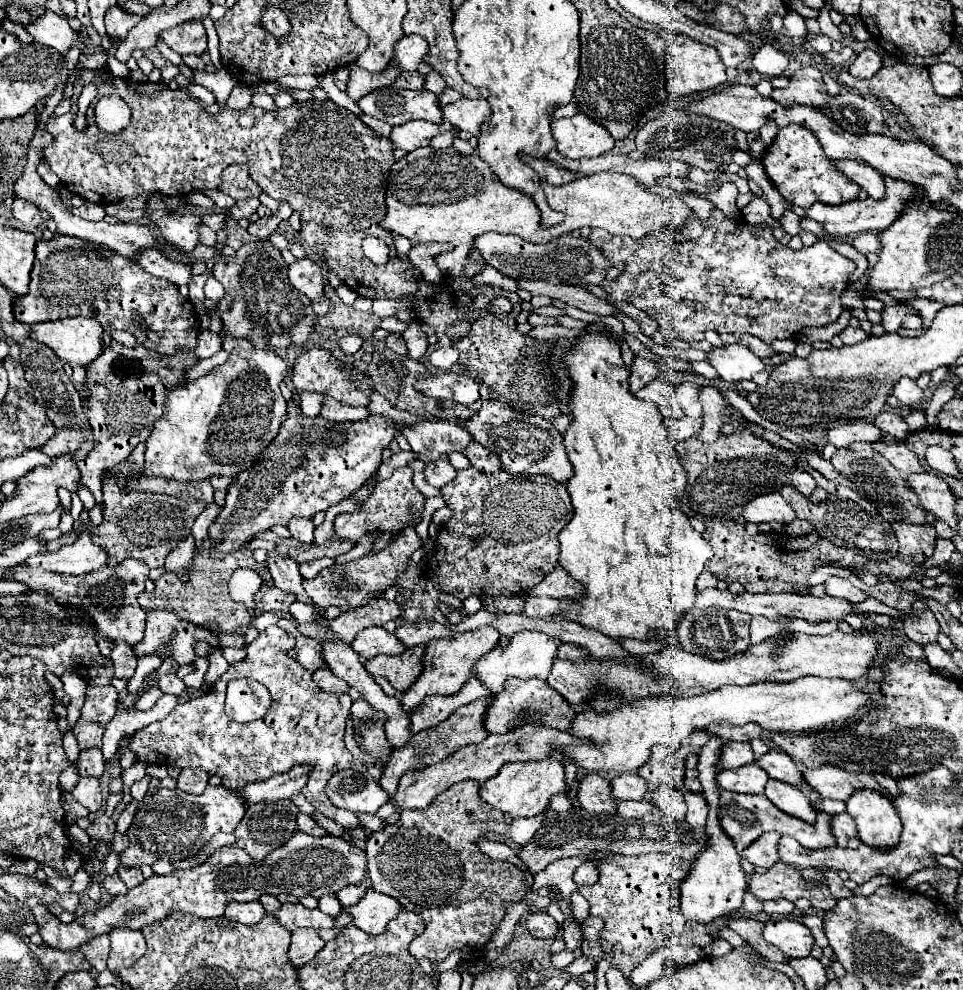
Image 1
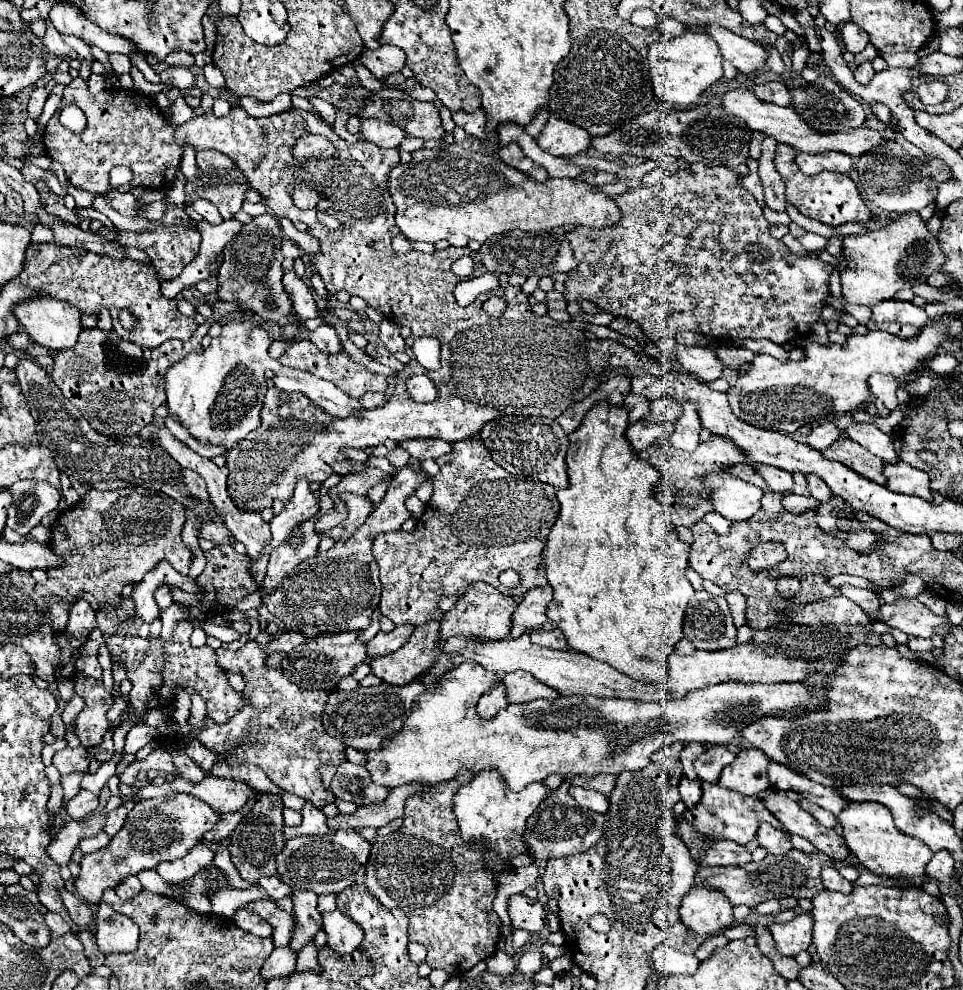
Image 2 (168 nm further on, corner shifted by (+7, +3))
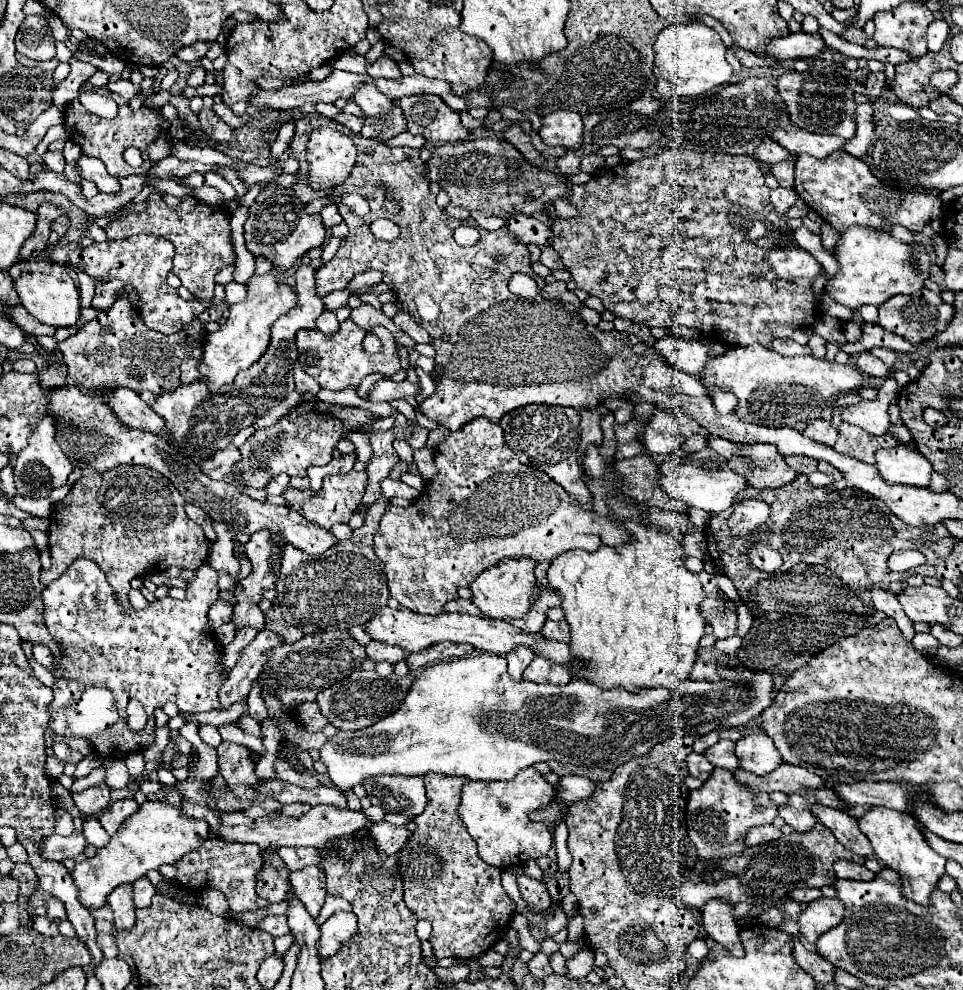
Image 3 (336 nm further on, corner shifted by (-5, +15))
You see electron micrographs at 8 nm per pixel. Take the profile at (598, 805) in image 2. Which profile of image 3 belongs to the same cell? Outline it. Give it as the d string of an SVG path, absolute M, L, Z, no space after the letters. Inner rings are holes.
M564 776L560 778L558 788L554 790L554 794L558 794L558 798L562 798L562 804L570 806L582 798L588 798L590 792L594 792L594 782L586 780L584 776Z

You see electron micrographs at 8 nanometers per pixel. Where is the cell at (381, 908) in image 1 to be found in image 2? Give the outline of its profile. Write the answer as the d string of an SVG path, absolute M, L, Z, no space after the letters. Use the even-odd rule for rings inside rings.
M332 910L324 914L324 922L322 922L326 934L328 934L328 946L332 946L336 952L340 954L350 954L358 948L360 940L364 938L364 930L360 928L360 924L346 916L344 912Z

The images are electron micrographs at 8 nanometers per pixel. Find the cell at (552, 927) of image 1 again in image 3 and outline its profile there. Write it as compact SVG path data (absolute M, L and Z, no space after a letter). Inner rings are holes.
M518 876L518 890L524 898L524 902L530 906L530 910L534 912L544 912L550 908L552 900L550 894L544 886L544 882L530 878L530 876Z

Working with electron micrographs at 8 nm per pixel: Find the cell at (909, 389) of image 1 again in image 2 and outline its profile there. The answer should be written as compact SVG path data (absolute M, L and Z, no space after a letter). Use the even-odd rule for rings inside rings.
M872 374L872 376L868 378L868 384L870 384L870 392L874 392L874 396L880 398L888 410L894 410L894 408L898 406L896 390L898 390L900 386L898 386L898 382L896 382L894 376Z

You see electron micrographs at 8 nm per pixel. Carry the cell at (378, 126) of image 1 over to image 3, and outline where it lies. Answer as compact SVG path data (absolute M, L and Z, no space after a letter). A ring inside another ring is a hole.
M338 114L338 116L334 116L334 120L336 120L338 124L342 124L342 126L346 126L348 130L352 130L354 134L360 134L360 128L362 128L362 124L364 124L362 118L358 118L358 116L348 116L348 114Z

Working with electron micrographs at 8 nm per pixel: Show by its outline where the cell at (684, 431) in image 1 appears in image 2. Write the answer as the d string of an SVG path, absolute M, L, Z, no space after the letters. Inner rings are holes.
M638 420L628 426L628 440L636 452L642 452L650 444L658 442L666 434L674 430L674 422L648 422L648 420Z

